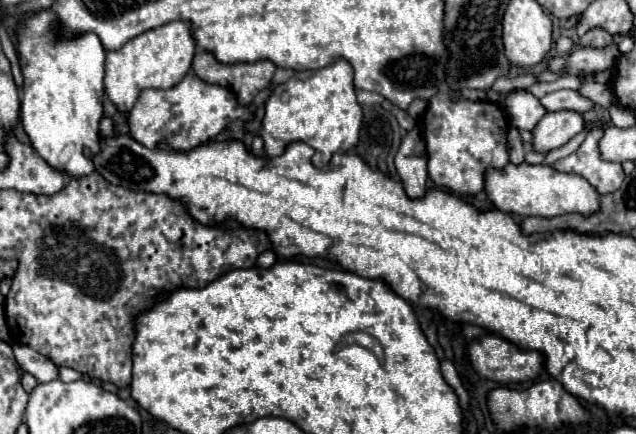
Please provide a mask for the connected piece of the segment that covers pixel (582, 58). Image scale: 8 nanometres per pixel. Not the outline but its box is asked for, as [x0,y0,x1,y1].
[549,42,619,74]

